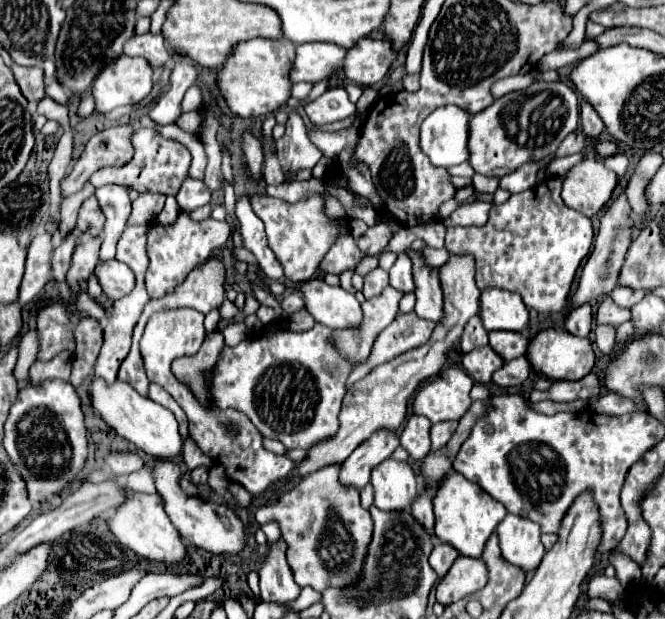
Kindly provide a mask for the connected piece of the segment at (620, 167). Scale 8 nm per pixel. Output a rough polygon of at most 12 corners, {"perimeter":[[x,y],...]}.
{"perimeter":[[622,153],[606,159],[606,167],[616,175],[628,173],[628,159]]}

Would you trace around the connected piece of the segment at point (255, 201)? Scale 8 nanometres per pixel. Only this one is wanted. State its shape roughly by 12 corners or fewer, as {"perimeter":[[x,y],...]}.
{"perimeter":[[320,193],[250,195],[286,279],[312,279],[346,221]]}

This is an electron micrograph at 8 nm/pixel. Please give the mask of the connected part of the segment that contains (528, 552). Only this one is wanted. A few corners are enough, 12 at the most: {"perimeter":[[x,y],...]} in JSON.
{"perimeter":[[506,515],[496,527],[508,563],[536,571],[540,525]]}

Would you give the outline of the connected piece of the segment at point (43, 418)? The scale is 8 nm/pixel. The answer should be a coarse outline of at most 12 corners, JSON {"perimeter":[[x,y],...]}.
{"perimeter":[[74,387],[20,389],[4,449],[32,501],[74,483],[88,457]]}

